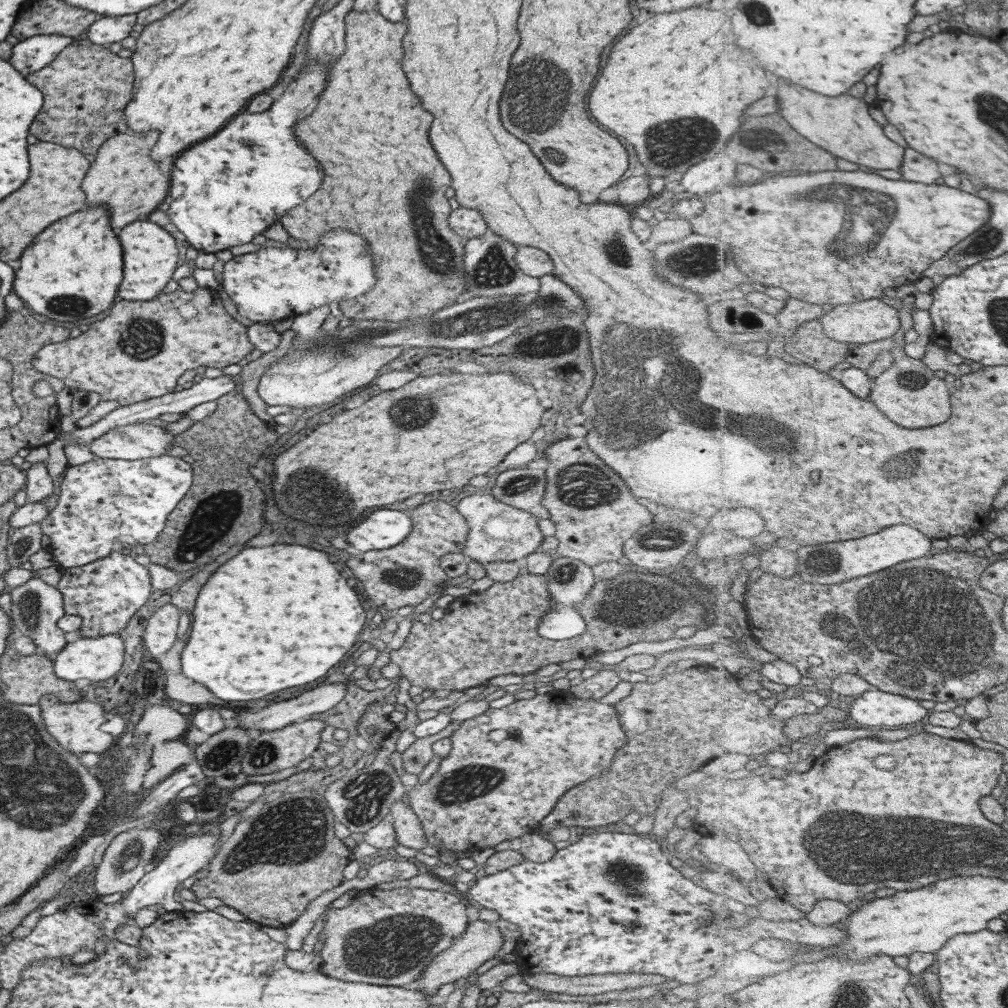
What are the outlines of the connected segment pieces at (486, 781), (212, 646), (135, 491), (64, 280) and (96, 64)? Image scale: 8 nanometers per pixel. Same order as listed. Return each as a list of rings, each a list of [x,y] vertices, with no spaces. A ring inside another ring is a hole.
[[[553,690],[551,693],[536,695],[530,700],[515,700],[509,706],[505,706],[505,708],[494,710],[489,707],[483,714],[469,718],[466,721],[463,720],[459,728],[448,737],[450,750],[442,758],[441,762],[439,762],[437,772],[433,773],[425,782],[421,782],[421,784],[416,783],[414,786],[407,787],[406,789],[407,802],[409,802],[408,807],[416,814],[417,819],[421,822],[423,835],[425,835],[425,841],[427,841],[426,844],[435,846],[436,848],[442,847],[445,850],[461,850],[461,852],[474,853],[484,847],[505,846],[510,839],[536,832],[539,822],[549,814],[557,799],[566,790],[572,789],[575,785],[579,785],[580,782],[588,781],[590,778],[598,777],[599,774],[602,775],[607,772],[609,762],[613,762],[615,750],[621,748],[627,742],[623,730],[619,728],[619,722],[617,722],[617,716],[615,714],[617,714],[615,706],[601,704],[598,700],[596,702],[595,699],[577,699],[571,696],[568,691]]]
[[[297,544],[241,550],[207,578],[193,608],[189,642],[181,652],[181,672],[225,702],[255,700],[325,676],[353,646],[365,620],[357,594],[333,568],[327,554]]]
[[[166,454],[129,461],[94,458],[77,466],[66,466],[55,507],[38,522],[42,534],[50,540],[47,551],[59,569],[66,569],[107,556],[112,551],[113,543],[135,541],[144,545],[153,542],[165,526],[168,514],[184,497],[192,482],[192,465]]]
[[[85,206],[69,218],[53,222],[51,226],[47,226],[47,230],[33,238],[33,242],[23,250],[19,260],[21,264],[15,272],[12,292],[31,310],[57,322],[75,323],[107,310],[121,282],[121,246],[109,228],[109,212],[103,206]]]
[[[83,37],[73,39],[48,65],[37,70],[37,74],[27,74],[25,80],[37,86],[37,90],[41,90],[43,106],[39,114],[33,118],[29,126],[29,134],[43,142],[55,142],[76,148],[81,154],[95,155],[99,145],[102,145],[107,138],[128,129],[122,110],[129,102],[133,88],[132,62],[130,57],[121,58],[109,51],[108,46],[93,44]]]

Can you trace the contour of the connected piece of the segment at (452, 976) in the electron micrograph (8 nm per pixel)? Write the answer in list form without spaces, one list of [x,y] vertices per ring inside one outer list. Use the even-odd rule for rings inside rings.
[[[479,919],[469,921],[466,929],[461,934],[451,938],[450,945],[437,954],[436,957],[433,957],[431,962],[423,968],[421,976],[407,984],[407,987],[413,990],[420,990],[424,994],[428,994],[428,996],[433,996],[439,986],[443,986],[447,982],[453,983],[459,978],[465,979],[486,960],[493,958],[493,955],[501,948],[502,942],[503,936],[494,923],[480,921]]]

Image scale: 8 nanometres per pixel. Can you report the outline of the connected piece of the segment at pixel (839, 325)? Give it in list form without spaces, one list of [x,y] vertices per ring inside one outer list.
[[[880,299],[833,306],[833,309],[823,315],[820,320],[825,336],[835,341],[847,343],[850,347],[852,344],[869,344],[870,342],[883,340],[883,338],[891,338],[901,328],[901,318],[899,318],[898,310],[889,306],[889,304],[885,304]]]

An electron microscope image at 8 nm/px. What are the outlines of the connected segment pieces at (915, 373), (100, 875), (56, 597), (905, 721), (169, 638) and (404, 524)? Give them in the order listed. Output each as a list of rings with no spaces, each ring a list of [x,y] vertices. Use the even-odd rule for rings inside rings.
[[[905,356],[875,379],[869,399],[902,427],[919,429],[943,424],[953,412],[952,394],[949,392],[951,384],[932,374],[933,371],[921,359]]]
[[[143,828],[142,830],[126,830],[118,833],[104,848],[101,862],[99,862],[91,888],[99,895],[128,892],[131,887],[145,874],[145,866],[152,860],[153,852],[164,837],[157,830]]]
[[[30,577],[25,583],[8,588],[7,592],[10,594],[10,618],[15,630],[28,636],[34,642],[37,652],[53,658],[67,644],[65,632],[56,625],[57,620],[64,615],[62,594],[57,587],[46,584],[38,577]]]
[[[874,689],[851,704],[849,714],[861,727],[875,728],[899,726],[905,728],[921,724],[931,714],[919,699],[887,694]]]
[[[166,603],[154,610],[147,619],[142,641],[151,656],[161,656],[177,638],[177,607]]]
[[[375,510],[375,512],[371,512],[363,522],[359,522],[359,524],[353,526],[353,528],[349,528],[347,534],[345,534],[345,540],[347,540],[349,546],[353,546],[353,552],[383,550],[403,541],[405,535],[409,534],[409,531],[410,520],[405,511]]]

